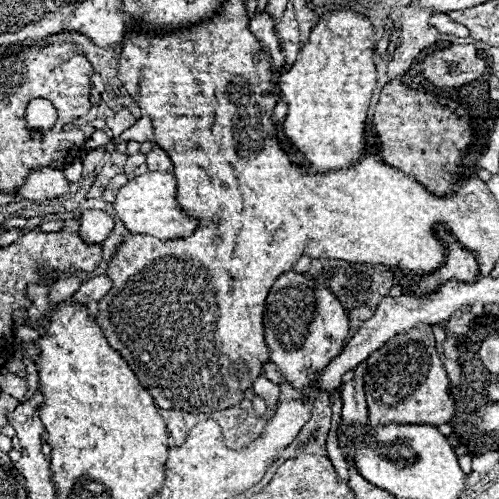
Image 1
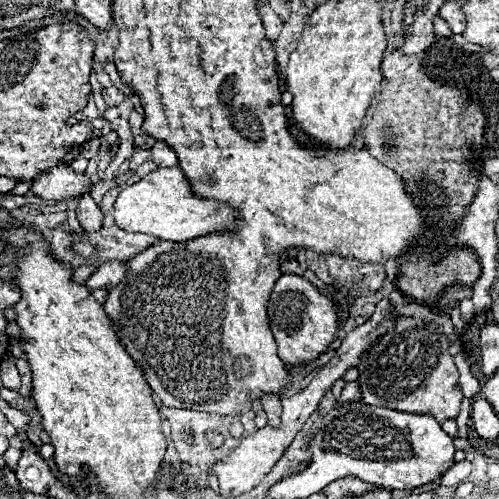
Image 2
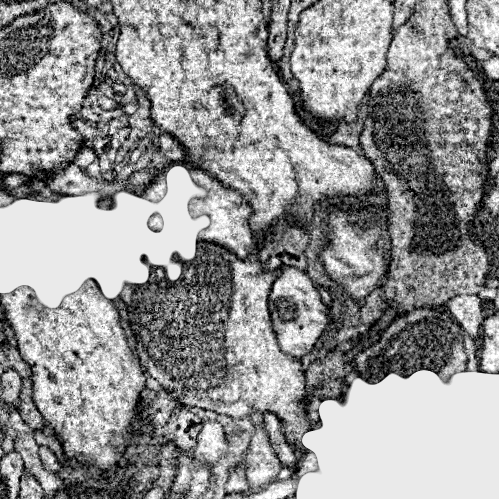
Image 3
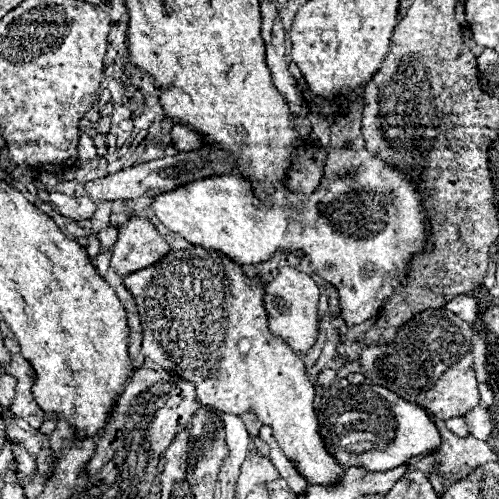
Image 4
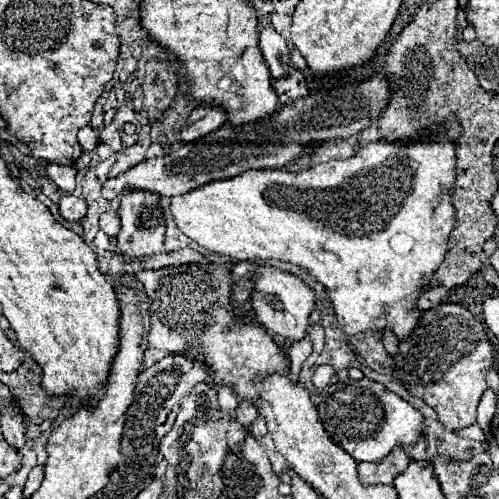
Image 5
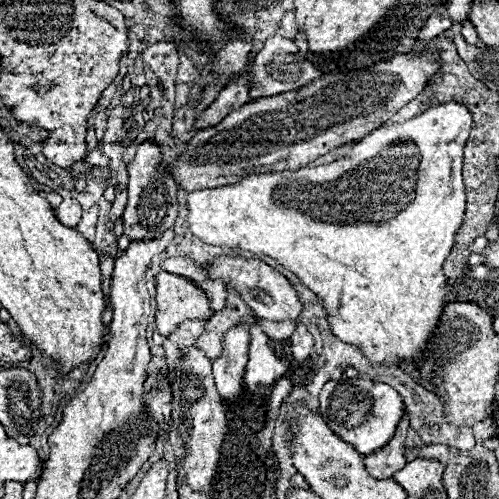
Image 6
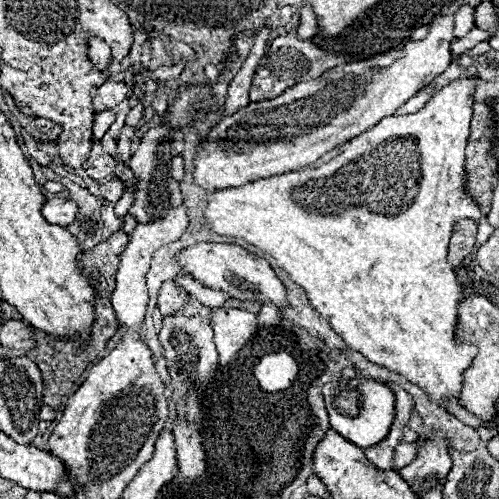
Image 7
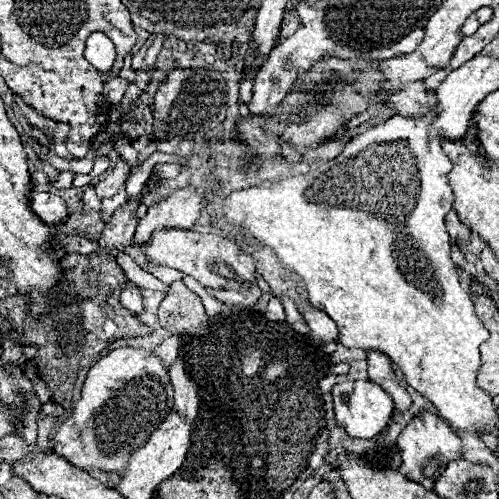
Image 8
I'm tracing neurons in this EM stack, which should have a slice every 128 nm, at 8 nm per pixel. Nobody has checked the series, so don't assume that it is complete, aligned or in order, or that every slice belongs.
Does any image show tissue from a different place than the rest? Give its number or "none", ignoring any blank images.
none

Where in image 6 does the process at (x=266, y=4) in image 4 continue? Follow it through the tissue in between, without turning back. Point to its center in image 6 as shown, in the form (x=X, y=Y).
(x=279, y=68)

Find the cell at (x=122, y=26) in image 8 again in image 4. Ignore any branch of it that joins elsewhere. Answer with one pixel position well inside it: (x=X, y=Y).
(x=41, y=71)

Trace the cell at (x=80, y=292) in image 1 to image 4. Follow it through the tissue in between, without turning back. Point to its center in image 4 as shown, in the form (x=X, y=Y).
(x=139, y=246)

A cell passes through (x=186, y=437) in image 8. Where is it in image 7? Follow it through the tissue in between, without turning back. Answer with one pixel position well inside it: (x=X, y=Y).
(x=139, y=496)

